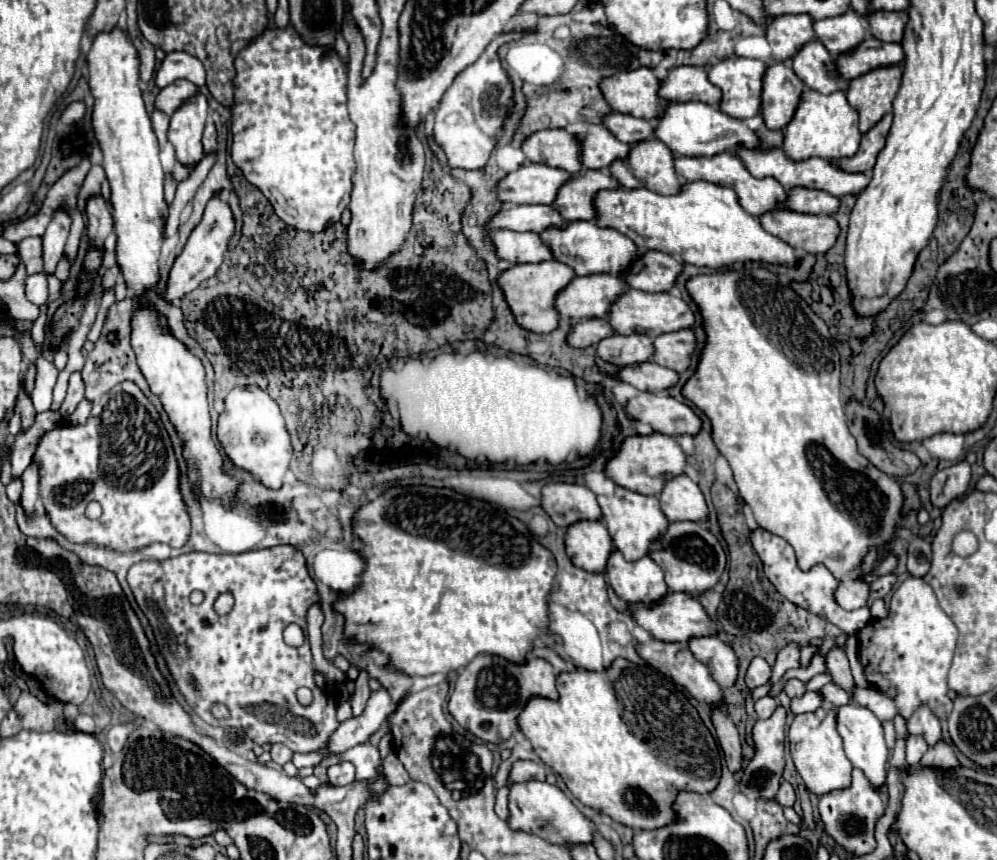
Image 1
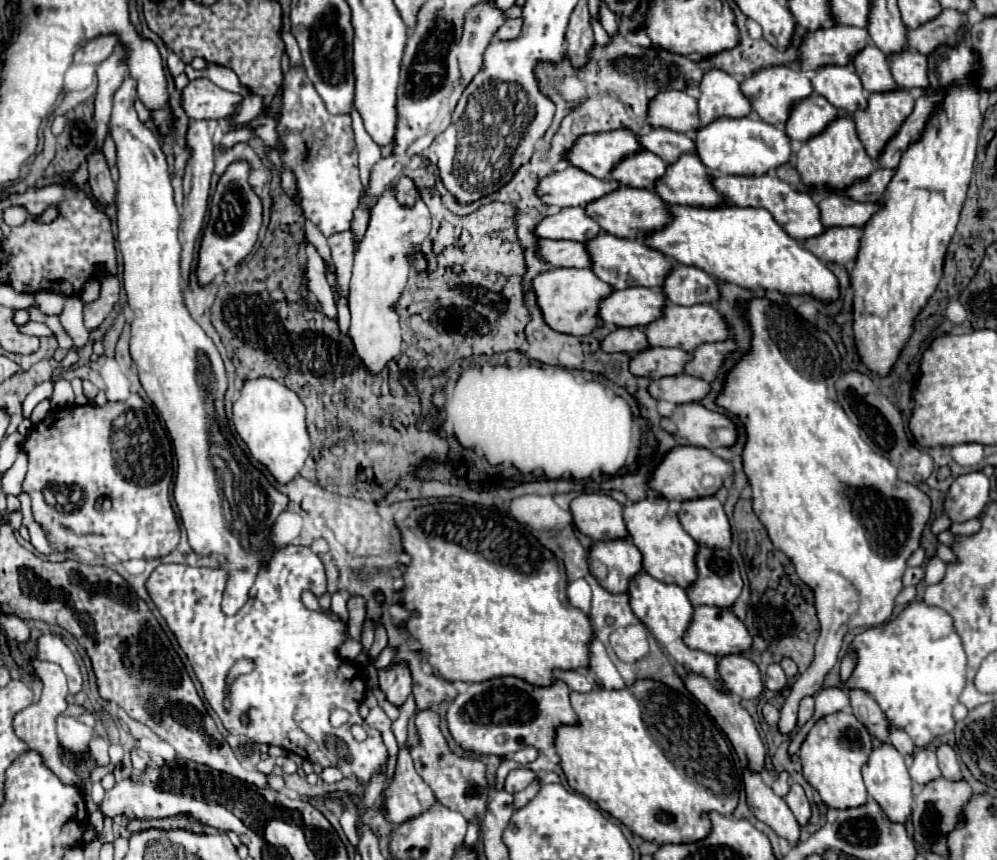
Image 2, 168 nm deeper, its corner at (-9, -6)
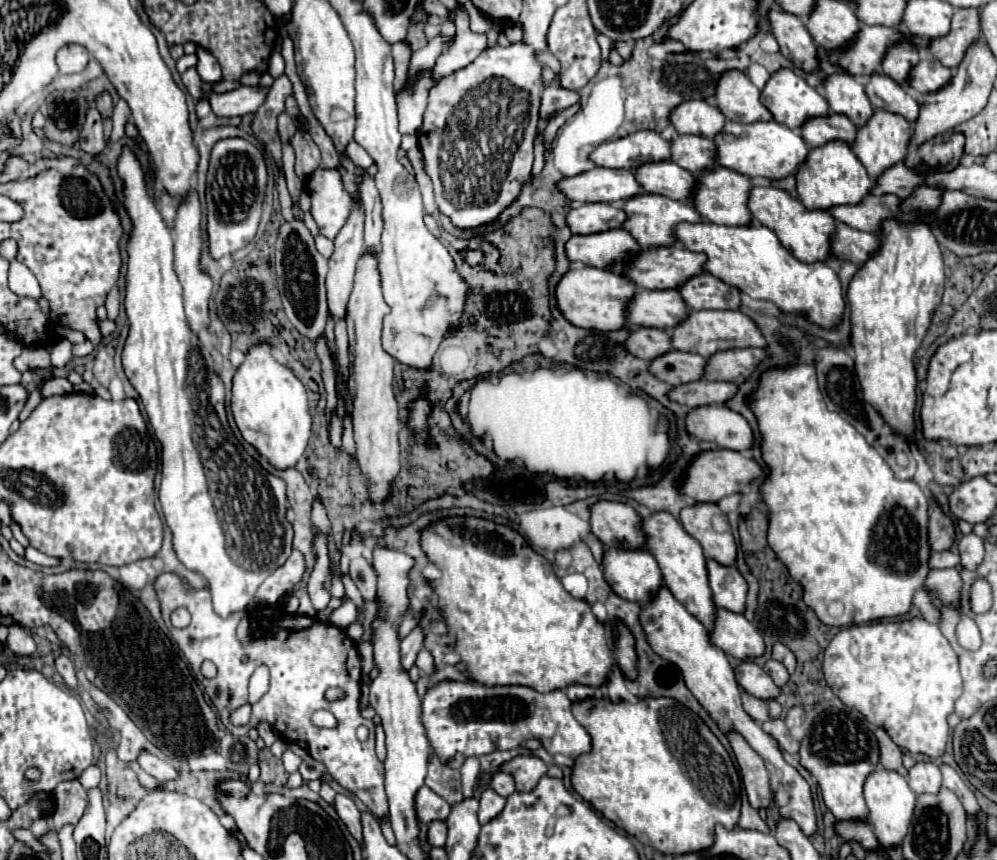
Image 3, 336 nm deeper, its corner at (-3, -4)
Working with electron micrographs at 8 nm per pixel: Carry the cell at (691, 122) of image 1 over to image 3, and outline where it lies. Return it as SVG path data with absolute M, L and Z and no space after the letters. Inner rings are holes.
M728 121L724 131L714 139L718 147L718 165L738 171L748 177L766 177L770 181L784 179L798 171L798 167L806 161L810 149L800 133L776 121L756 121L756 123L734 123Z

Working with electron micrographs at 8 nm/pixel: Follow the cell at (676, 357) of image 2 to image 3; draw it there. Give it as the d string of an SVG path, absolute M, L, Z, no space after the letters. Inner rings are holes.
M670 351L650 363L650 371L658 379L670 383L672 387L702 379L704 369L706 369L706 357L690 355L684 351Z

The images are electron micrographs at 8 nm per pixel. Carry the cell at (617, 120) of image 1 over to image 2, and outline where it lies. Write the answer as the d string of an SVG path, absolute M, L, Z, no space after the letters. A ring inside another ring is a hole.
M650 129L648 133L638 135L640 145L646 151L656 153L664 163L674 163L678 155L694 151L694 137L688 133L676 133L670 129Z

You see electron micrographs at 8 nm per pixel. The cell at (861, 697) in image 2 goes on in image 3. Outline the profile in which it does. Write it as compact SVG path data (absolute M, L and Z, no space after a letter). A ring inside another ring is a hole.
M876 729L876 739L880 743L880 765L886 767L886 771L898 771L906 777L906 767L902 765L902 749L888 737L884 729Z

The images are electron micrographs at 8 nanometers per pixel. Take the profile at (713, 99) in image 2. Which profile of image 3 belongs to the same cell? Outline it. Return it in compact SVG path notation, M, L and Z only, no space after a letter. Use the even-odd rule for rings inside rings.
M726 71L720 77L716 87L716 101L726 119L736 123L772 119L772 113L760 101L760 89L742 71Z

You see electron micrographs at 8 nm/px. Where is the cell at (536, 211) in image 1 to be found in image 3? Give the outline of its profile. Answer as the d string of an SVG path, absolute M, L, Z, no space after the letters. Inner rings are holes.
M582 203L574 207L566 217L574 235L590 235L618 229L626 219L628 217L620 203Z

